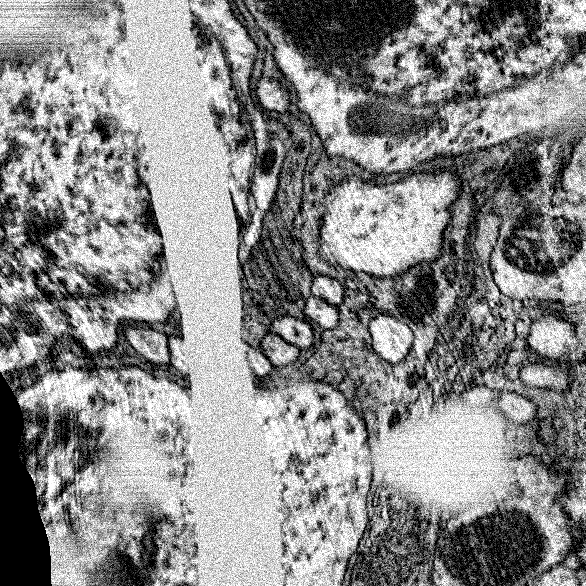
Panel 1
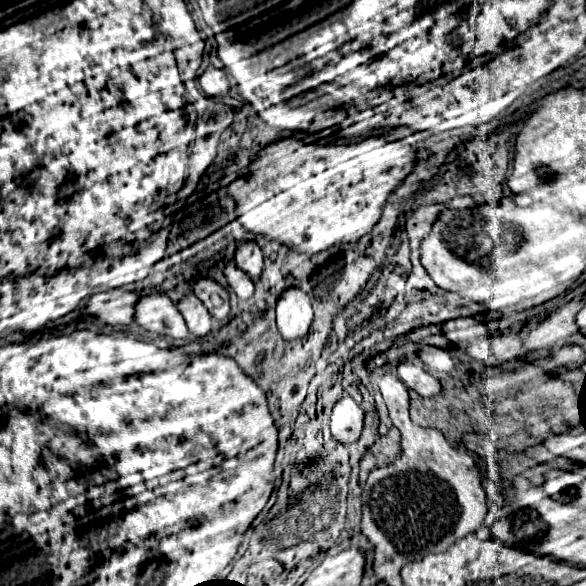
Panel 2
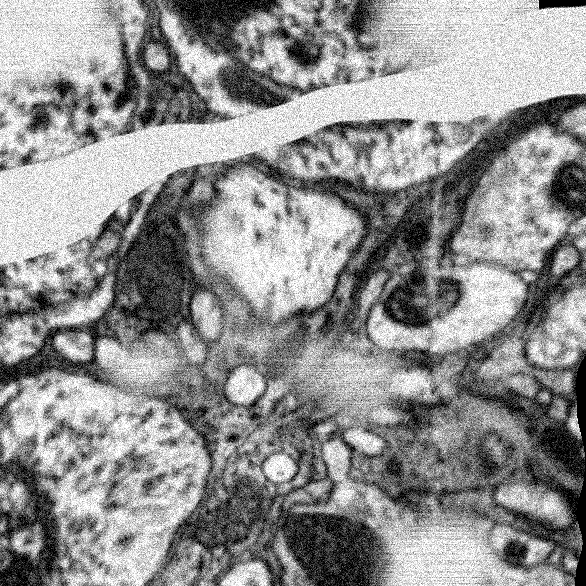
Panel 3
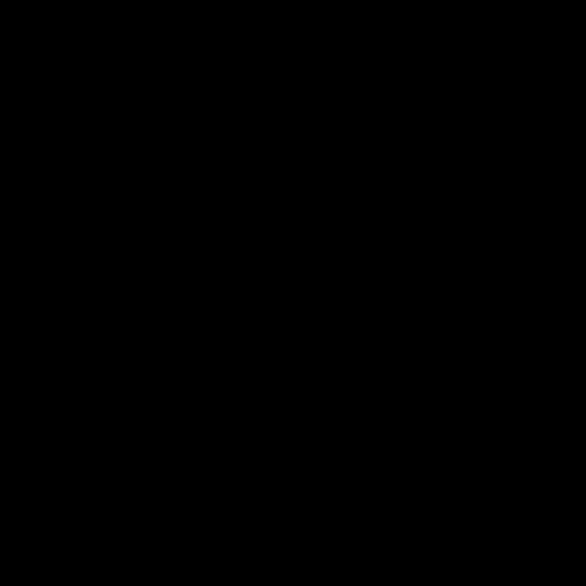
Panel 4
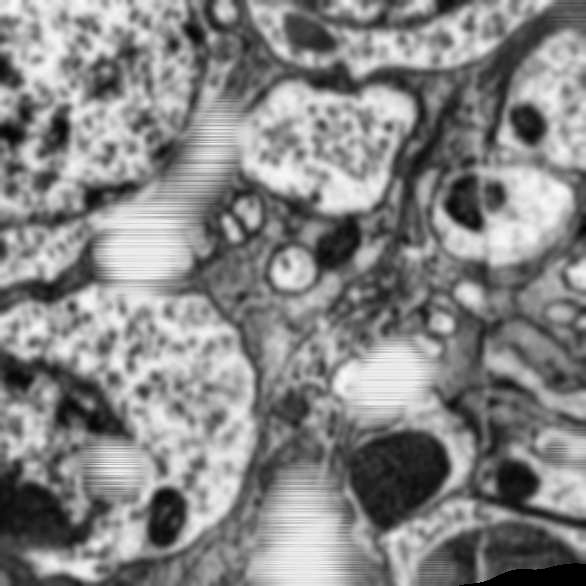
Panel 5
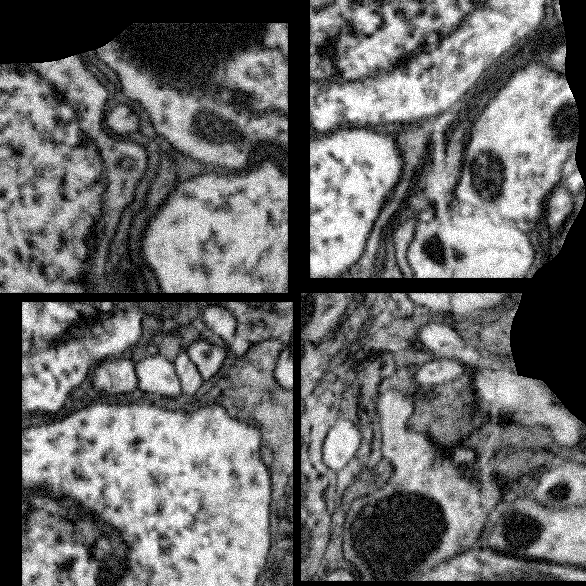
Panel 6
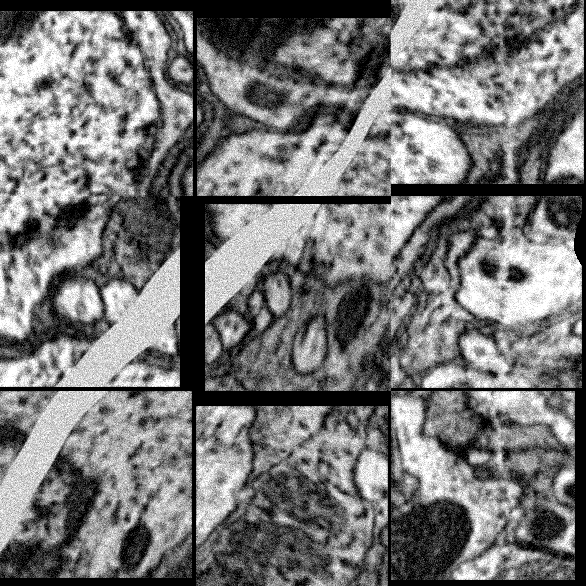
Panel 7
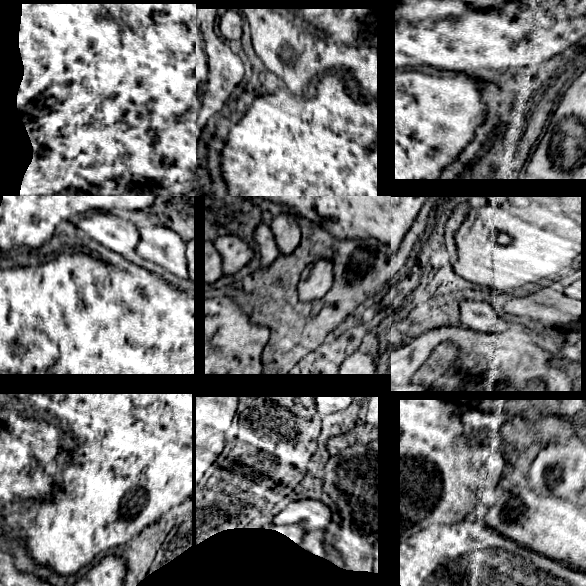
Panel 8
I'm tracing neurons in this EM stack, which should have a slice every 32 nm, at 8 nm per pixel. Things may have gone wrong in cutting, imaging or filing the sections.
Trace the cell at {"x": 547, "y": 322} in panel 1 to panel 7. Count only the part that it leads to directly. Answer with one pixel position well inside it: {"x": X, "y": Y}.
{"x": 479, "y": 349}

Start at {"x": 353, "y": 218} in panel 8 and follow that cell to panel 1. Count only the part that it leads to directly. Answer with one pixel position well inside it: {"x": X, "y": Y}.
{"x": 376, "y": 231}

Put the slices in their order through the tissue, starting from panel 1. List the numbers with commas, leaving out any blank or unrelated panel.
1, 3, 2, 5, 6, 7, 8

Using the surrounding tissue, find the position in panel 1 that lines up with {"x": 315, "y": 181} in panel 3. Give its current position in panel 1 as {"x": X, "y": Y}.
{"x": 416, "y": 162}

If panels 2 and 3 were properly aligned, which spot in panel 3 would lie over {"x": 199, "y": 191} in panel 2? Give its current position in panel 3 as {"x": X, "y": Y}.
{"x": 145, "y": 224}

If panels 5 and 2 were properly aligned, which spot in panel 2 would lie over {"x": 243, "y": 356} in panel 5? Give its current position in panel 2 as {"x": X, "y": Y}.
{"x": 264, "y": 417}

